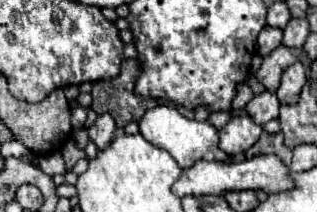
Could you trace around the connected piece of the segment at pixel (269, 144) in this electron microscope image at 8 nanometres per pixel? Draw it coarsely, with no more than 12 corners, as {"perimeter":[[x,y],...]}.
{"perimeter":[[262,132],[248,148],[246,158],[276,154],[290,166],[292,150],[284,146],[282,134]]}

